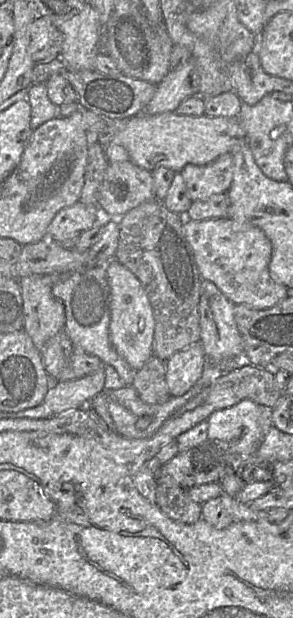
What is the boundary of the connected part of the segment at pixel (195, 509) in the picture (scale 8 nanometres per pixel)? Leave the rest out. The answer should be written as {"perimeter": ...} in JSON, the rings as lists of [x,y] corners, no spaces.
{"perimeter":[[[163,477],[157,482],[156,498],[157,506],[174,521],[193,524],[202,518],[202,504],[192,500],[187,489],[170,477]]]}

